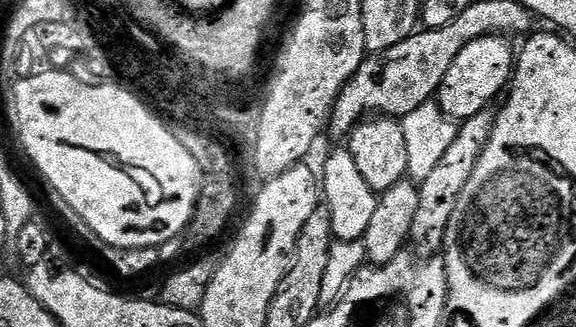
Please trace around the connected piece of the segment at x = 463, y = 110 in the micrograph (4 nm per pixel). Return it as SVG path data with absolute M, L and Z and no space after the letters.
M491 34L485 38L474 40L458 52L454 64L450 64L450 72L442 80L440 89L434 98L446 119L459 124L470 116L478 116L478 112L489 109L492 101L500 92L505 91L514 73L514 46L507 37Z

